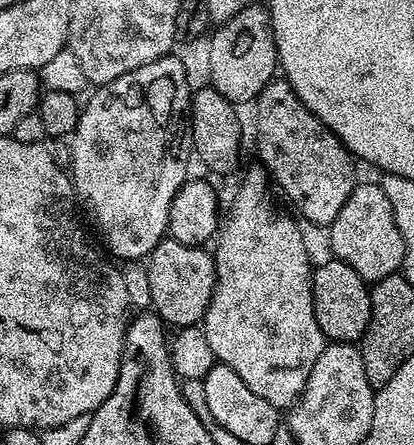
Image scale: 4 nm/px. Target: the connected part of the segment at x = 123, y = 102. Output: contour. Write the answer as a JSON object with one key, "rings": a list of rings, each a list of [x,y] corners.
{"rings":[[[174,53],[162,55],[156,61],[152,61],[148,65],[140,65],[140,69],[132,69],[132,73],[124,73],[124,77],[116,77],[116,81],[95,86],[93,90],[91,90],[94,92],[91,93],[90,100],[88,100],[87,103],[85,100],[85,102],[81,104],[82,112],[80,113],[80,121],[76,125],[72,138],[69,140],[69,143],[71,142],[71,168],[69,167],[69,170],[72,172],[72,182],[77,202],[80,204],[84,215],[84,210],[86,210],[87,217],[102,230],[102,239],[106,242],[107,247],[105,247],[105,250],[109,252],[115,260],[139,259],[139,261],[142,261],[149,256],[150,250],[167,234],[170,225],[170,206],[176,197],[176,193],[188,179],[186,170],[190,167],[190,159],[192,163],[192,148],[190,146],[190,96],[192,94],[192,86],[190,87],[189,81],[186,80],[185,65],[177,59],[176,55],[177,54]]]}

